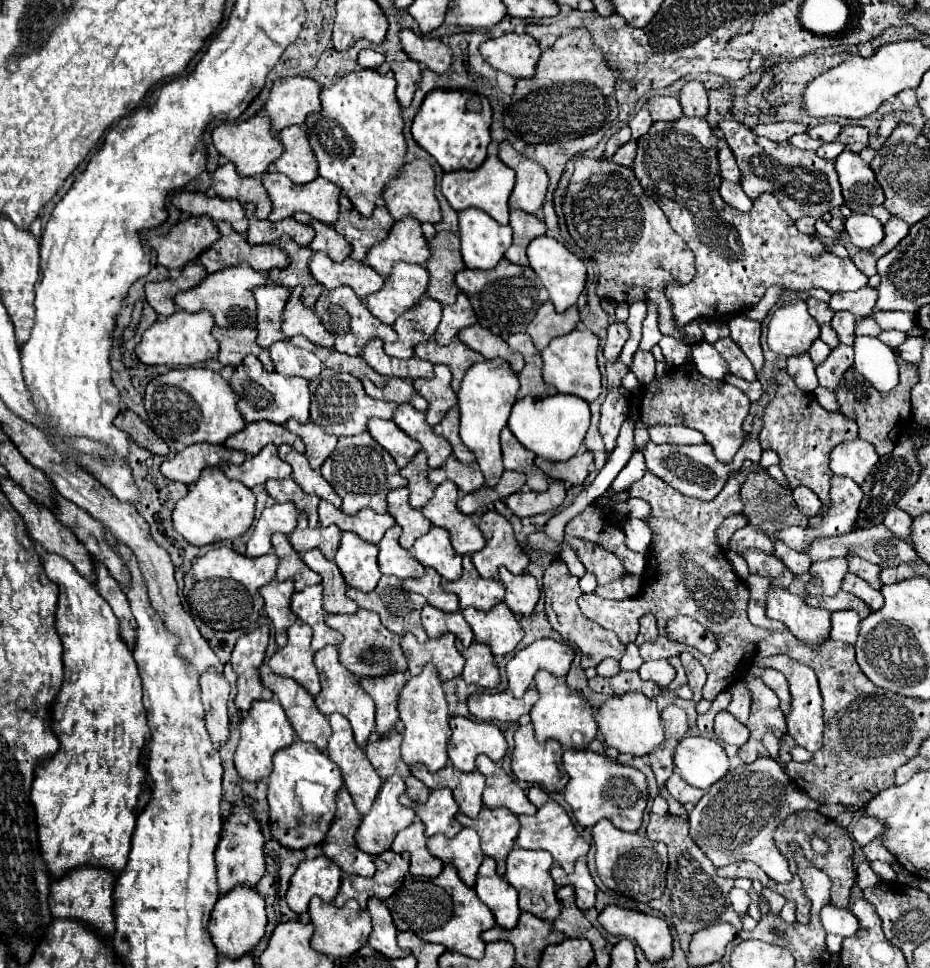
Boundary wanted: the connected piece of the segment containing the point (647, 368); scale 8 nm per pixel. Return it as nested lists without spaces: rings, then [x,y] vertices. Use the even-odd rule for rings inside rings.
[[[638,350],[634,354],[634,358],[632,358],[632,362],[630,362],[628,368],[636,374],[636,378],[640,380],[640,384],[648,384],[650,378],[654,378],[654,364],[656,364],[656,360],[654,360],[652,352]]]

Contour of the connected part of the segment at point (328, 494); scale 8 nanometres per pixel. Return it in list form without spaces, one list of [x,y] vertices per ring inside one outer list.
[[[282,444],[282,446],[278,448],[278,454],[280,454],[280,458],[282,458],[284,462],[288,462],[288,464],[292,466],[292,478],[294,478],[294,482],[296,482],[306,494],[316,494],[316,496],[320,496],[322,500],[332,502],[336,508],[342,506],[340,496],[332,490],[332,486],[322,478],[320,472],[316,472],[316,470],[310,468],[308,458],[306,458],[304,454],[296,452],[296,450],[294,450],[292,446],[288,446],[288,444]]]

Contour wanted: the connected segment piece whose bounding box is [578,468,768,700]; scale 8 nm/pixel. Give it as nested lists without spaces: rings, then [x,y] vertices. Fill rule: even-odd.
[[[748,468],[732,472],[724,490],[714,500],[706,502],[694,500],[692,496],[684,496],[682,492],[676,492],[672,486],[664,484],[664,480],[660,480],[658,476],[652,476],[652,472],[646,472],[630,488],[632,496],[642,498],[652,506],[652,514],[650,518],[646,518],[652,528],[652,544],[648,548],[648,570],[642,576],[640,594],[636,598],[626,600],[606,600],[594,592],[582,594],[578,598],[582,614],[598,622],[602,628],[612,630],[622,644],[630,644],[636,640],[636,620],[650,610],[658,620],[660,638],[654,644],[642,646],[644,660],[668,658],[690,650],[684,644],[670,642],[666,622],[672,616],[692,616],[694,620],[716,632],[714,636],[718,638],[718,650],[710,656],[696,652],[698,660],[702,662],[708,674],[708,682],[704,684],[706,700],[714,700],[722,690],[730,688],[732,684],[736,684],[736,680],[742,680],[748,674],[756,658],[756,644],[764,640],[764,636],[768,636],[768,628],[754,628],[754,624],[750,624],[746,616],[748,590],[744,586],[724,586],[746,582],[732,572],[724,549],[721,553],[722,548],[714,542],[716,540],[714,530],[722,524],[722,520],[730,514],[742,512],[744,504],[738,496],[748,476],[750,476]]]

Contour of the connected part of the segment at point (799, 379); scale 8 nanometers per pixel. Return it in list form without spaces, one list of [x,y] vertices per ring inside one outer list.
[[[808,352],[788,358],[786,370],[804,392],[812,392],[818,386],[818,378],[816,378],[816,372],[814,372],[814,362],[812,362]]]

